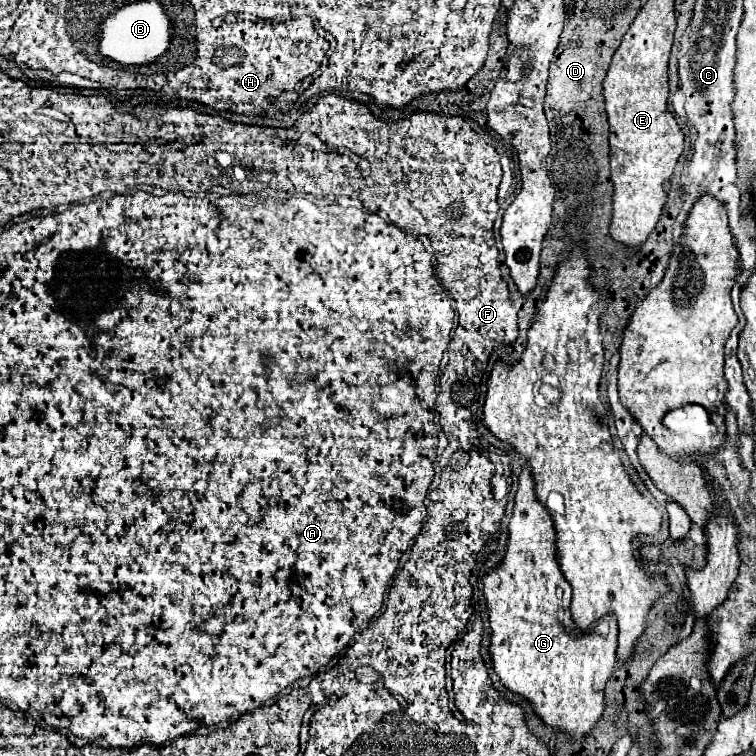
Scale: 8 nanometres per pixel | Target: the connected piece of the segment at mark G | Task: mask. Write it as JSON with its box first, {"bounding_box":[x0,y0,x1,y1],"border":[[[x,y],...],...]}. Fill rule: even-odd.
{"bounding_box":[482,465,616,741],"border":[[[528,465],[522,467],[514,501],[506,553],[482,581],[492,629],[492,665],[502,683],[526,697],[546,725],[558,727],[580,741],[604,711],[604,685],[616,663],[616,617],[603,617],[609,625],[606,637],[598,631],[582,633],[574,625],[570,615],[572,589],[558,567],[554,521],[548,509],[536,501]]]}

